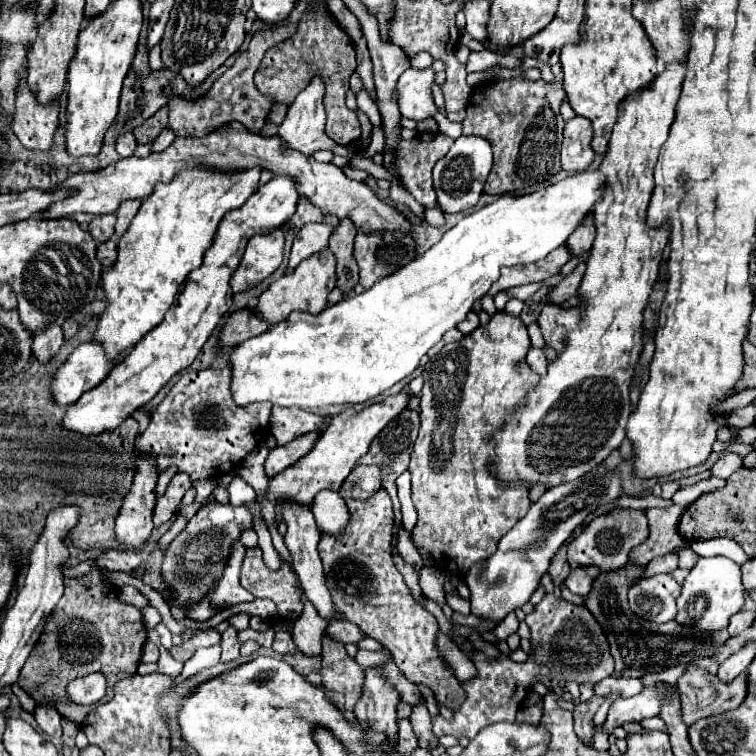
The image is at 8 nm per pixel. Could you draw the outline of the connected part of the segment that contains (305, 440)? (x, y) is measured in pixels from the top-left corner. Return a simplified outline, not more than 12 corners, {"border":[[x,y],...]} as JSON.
{"border":[[319,429],[269,451],[267,477],[299,461],[319,437]]}

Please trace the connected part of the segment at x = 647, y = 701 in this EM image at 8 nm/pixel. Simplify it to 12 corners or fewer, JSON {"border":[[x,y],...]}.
{"border":[[665,681],[621,697],[609,707],[603,731],[659,715],[679,697]]}

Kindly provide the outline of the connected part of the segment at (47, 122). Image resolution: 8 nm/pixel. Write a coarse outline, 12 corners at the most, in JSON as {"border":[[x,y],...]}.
{"border":[[23,77],[11,127],[25,149],[47,153],[59,103],[39,105]]}

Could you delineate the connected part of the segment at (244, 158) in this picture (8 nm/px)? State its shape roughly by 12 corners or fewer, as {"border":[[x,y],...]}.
{"border":[[239,121],[71,175],[43,217],[115,213],[187,165],[263,167],[363,231],[411,223],[341,167]]}

